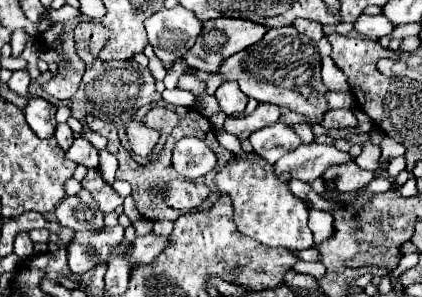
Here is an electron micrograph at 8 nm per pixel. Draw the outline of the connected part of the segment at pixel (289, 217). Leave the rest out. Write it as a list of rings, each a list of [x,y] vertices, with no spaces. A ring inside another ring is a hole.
[[[234,154],[234,158],[216,174],[214,184],[220,192],[226,192],[232,198],[234,222],[242,234],[266,246],[282,246],[288,250],[304,250],[314,244],[308,228],[306,202],[292,196],[286,182],[278,182],[272,164],[264,158],[242,158]]]

